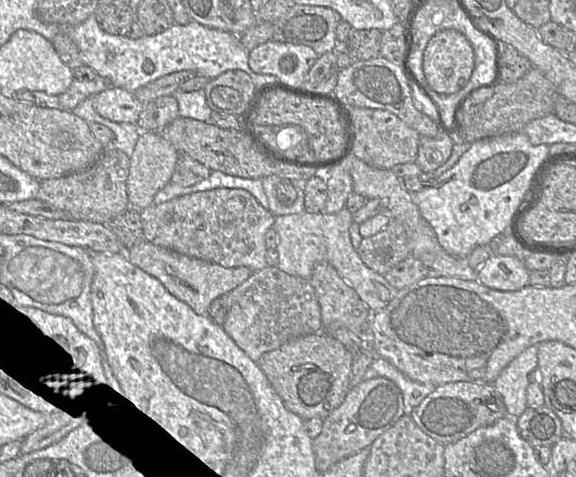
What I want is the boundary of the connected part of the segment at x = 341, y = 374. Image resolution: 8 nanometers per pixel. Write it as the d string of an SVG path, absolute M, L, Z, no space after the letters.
M323 331L291 340L264 353L258 365L285 407L303 420L325 419L344 401L350 390L353 354Z

